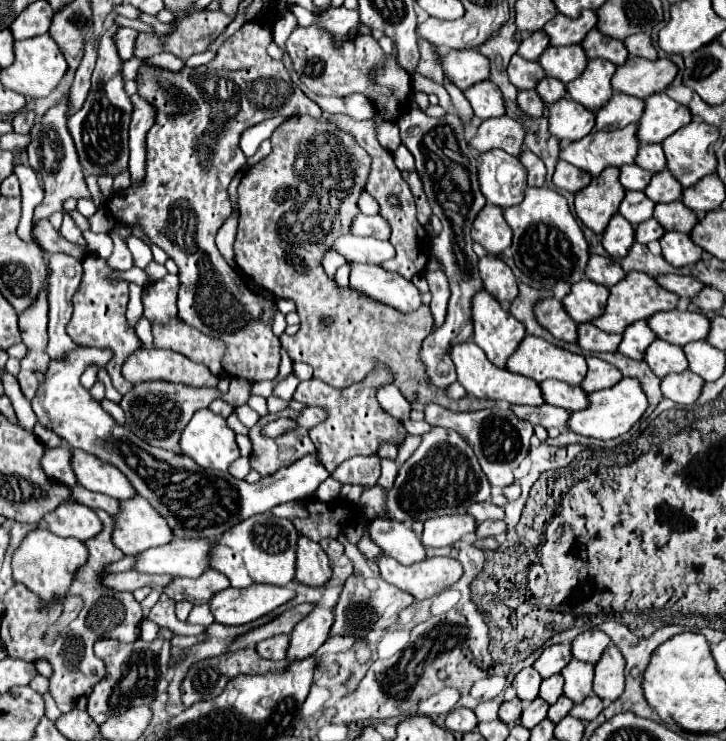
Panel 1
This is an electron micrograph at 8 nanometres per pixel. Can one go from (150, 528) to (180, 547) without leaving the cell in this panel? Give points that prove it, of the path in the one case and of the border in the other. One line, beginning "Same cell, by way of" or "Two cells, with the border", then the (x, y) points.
Two cells, with the border (134, 558), (138, 554), (141, 554), (142, 552), (145, 552), (146, 550), (153, 548), (154, 546), (168, 544), (168, 542), (171, 542), (175, 537)

